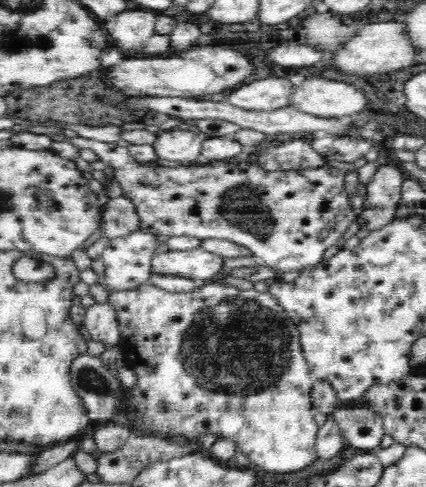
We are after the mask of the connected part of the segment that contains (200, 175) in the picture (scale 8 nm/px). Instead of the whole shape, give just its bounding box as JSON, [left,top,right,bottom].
[68,138,357,273]

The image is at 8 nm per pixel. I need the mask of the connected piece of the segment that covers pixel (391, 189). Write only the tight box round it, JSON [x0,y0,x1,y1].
[366,162,406,208]

